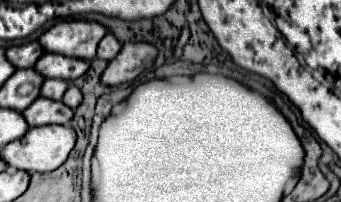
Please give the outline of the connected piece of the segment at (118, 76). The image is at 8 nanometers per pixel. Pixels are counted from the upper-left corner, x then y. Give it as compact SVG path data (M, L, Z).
M127 42L121 52L109 62L103 72L103 84L117 86L123 82L133 82L141 72L149 70L157 58L159 50L149 42Z

